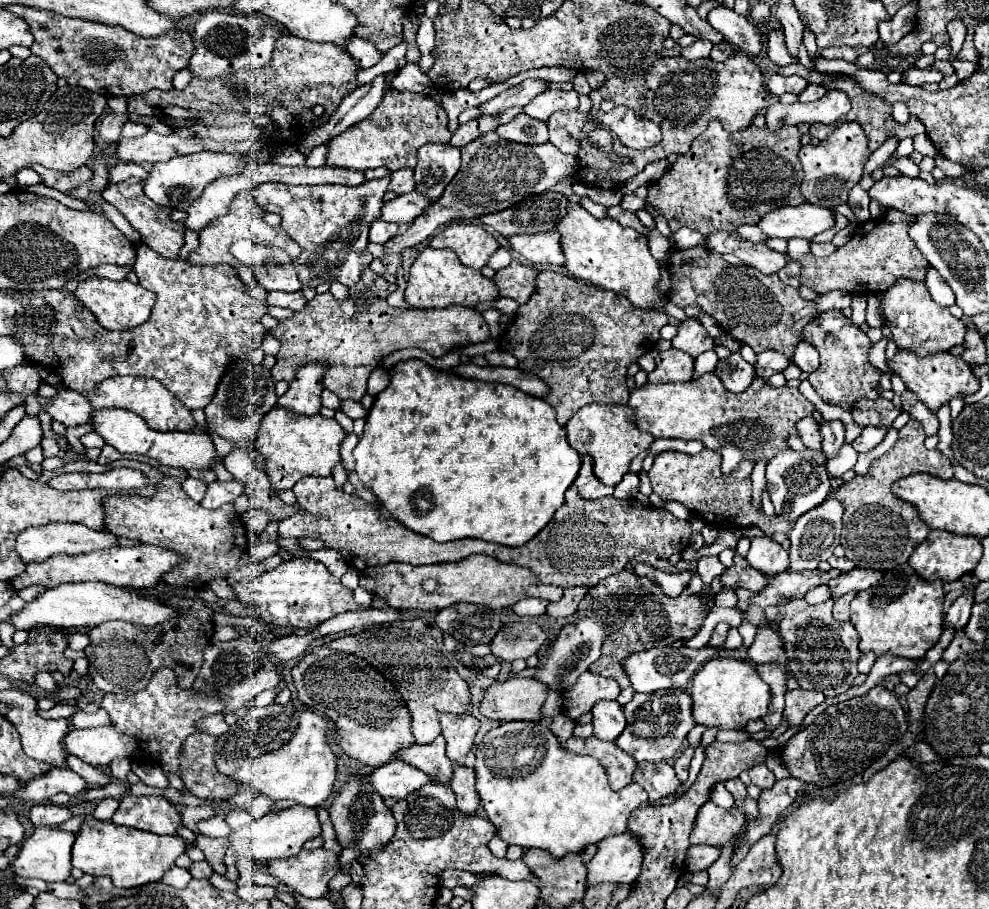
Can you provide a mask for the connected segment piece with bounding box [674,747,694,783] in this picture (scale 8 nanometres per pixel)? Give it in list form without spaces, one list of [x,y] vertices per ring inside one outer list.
[[[686,747],[686,749],[680,753],[680,757],[676,759],[676,763],[674,763],[674,771],[676,771],[680,783],[684,783],[684,781],[688,779],[688,765],[690,765],[692,755],[694,755],[694,749],[692,749],[692,747]]]

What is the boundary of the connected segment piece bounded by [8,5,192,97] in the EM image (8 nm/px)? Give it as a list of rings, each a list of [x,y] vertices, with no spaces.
[[[10,5],[8,9],[12,13],[16,13],[18,17],[24,17],[24,21],[28,23],[30,33],[34,35],[34,45],[30,47],[32,55],[38,55],[40,59],[44,59],[58,77],[66,79],[68,85],[86,87],[104,97],[112,97],[112,95],[128,97],[128,95],[138,95],[138,93],[144,93],[150,89],[162,89],[162,91],[174,89],[172,87],[174,73],[188,67],[188,59],[192,57],[190,31],[180,31],[178,27],[164,35],[148,39],[148,37],[130,33],[128,29],[124,29],[120,25],[104,25],[104,23],[96,23],[96,21],[70,19],[70,17],[62,17],[52,11],[40,11],[40,9],[22,7],[22,5]]]

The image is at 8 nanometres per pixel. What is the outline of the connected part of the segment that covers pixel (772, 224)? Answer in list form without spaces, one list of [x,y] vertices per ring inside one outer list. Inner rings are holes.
[[[802,203],[802,205],[786,205],[780,209],[774,209],[760,219],[758,227],[768,237],[780,237],[780,239],[812,239],[818,233],[824,233],[834,227],[834,211],[830,207],[820,207],[814,203]]]

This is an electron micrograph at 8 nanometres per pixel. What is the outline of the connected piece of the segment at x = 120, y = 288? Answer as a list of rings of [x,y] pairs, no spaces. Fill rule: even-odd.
[[[100,277],[86,279],[84,283],[78,285],[78,289],[74,291],[74,297],[86,309],[90,309],[94,317],[98,319],[98,323],[108,331],[126,331],[126,329],[142,325],[156,303],[156,295],[152,291],[144,289],[142,285],[130,283],[128,279],[122,279],[122,281],[110,281],[110,279],[100,279]]]

